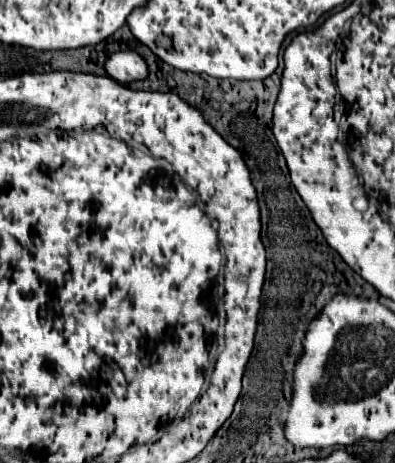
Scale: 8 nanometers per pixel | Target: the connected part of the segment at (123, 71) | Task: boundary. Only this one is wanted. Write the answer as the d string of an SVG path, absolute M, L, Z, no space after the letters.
M117 51L109 57L105 65L109 77L117 79L119 83L141 81L149 75L149 67L145 59L137 51Z

